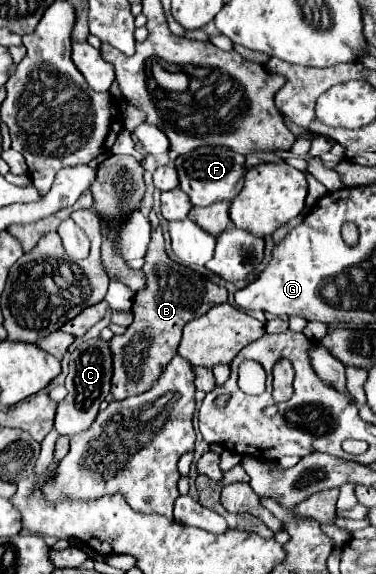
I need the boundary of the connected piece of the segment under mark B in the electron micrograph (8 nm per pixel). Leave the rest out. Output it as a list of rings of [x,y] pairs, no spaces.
[[[151,227],[151,241],[145,255],[145,287],[135,293],[133,313],[135,319],[123,335],[115,335],[109,341],[113,355],[111,393],[115,401],[123,401],[133,395],[145,393],[159,379],[169,361],[177,355],[181,329],[191,319],[205,315],[211,307],[227,301],[227,289],[211,283],[201,273],[195,273],[175,261],[171,261],[163,247],[165,239],[161,227]]]

